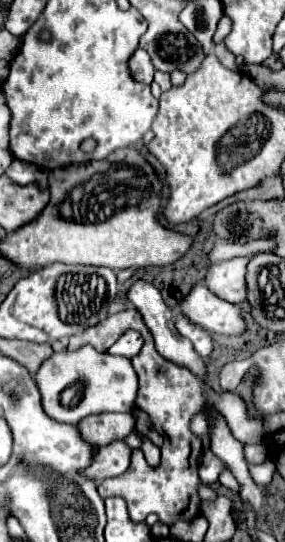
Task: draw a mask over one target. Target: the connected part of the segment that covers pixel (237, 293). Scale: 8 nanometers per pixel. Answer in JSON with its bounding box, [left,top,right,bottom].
[204,257,248,303]

